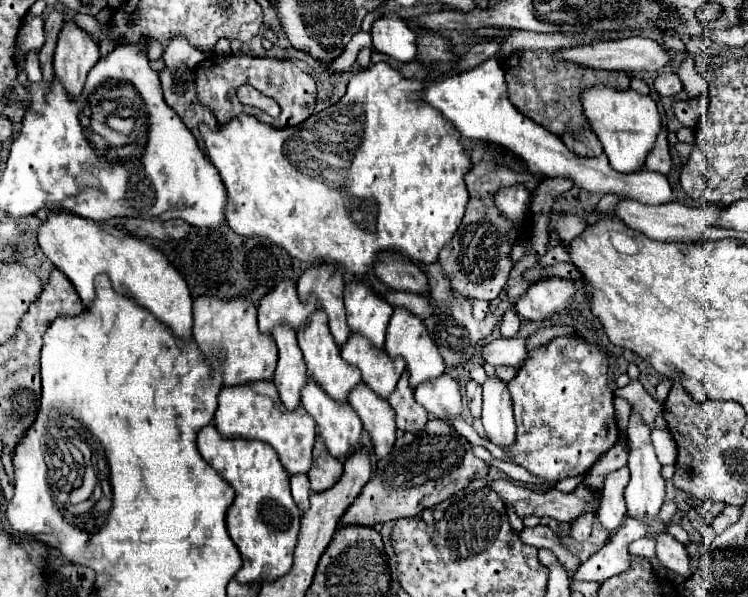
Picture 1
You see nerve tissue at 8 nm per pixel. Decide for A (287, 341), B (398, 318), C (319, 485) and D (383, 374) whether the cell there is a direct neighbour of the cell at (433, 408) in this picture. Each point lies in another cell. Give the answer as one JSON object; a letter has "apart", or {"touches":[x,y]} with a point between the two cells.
{"A":"apart","B":{"touches":[429,380]},"C":"apart","D":"apart"}

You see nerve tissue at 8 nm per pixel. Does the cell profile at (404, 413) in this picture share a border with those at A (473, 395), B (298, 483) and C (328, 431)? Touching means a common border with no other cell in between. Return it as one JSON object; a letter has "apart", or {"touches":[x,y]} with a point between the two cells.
{"A":"apart","B":"apart","C":"apart"}

